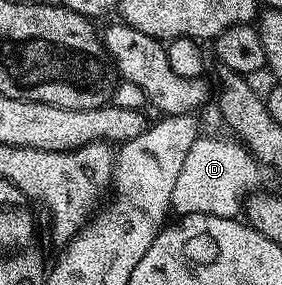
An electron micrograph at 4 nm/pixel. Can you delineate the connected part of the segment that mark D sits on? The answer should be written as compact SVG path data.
M202 135L192 143L172 193L171 210L177 216L198 214L231 219L241 214L247 195L259 186L261 168L238 140L230 139Z

